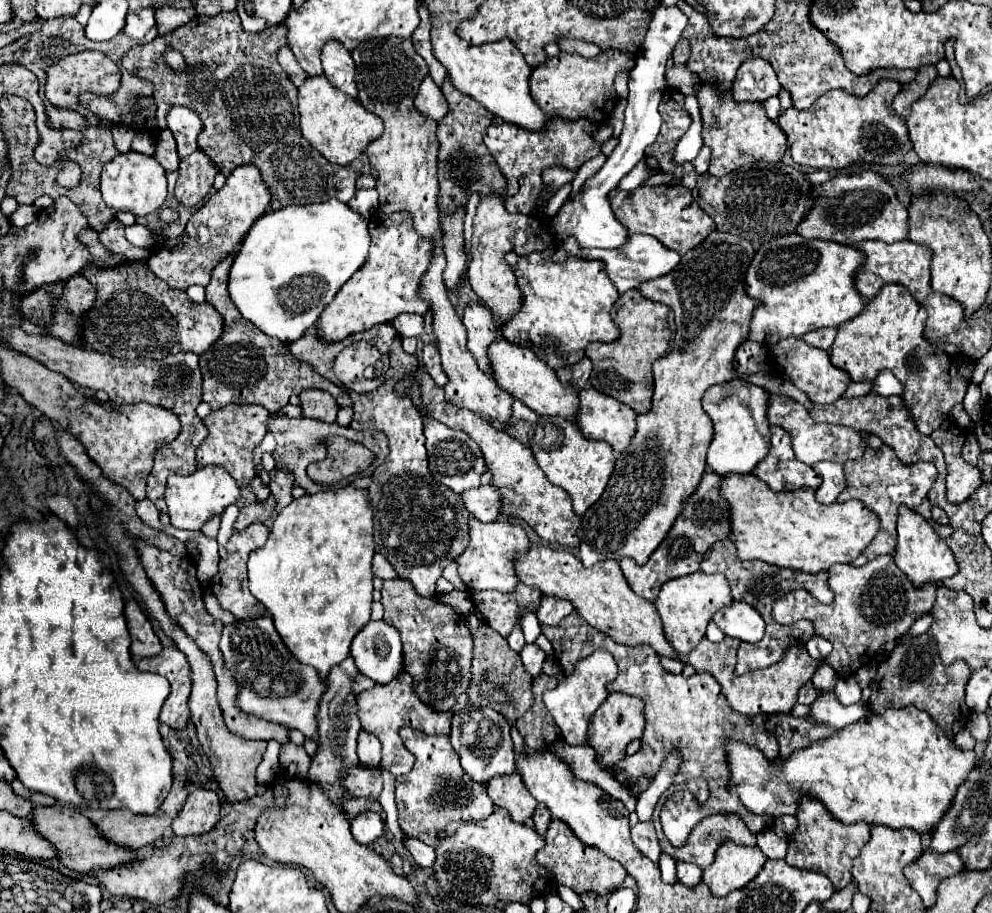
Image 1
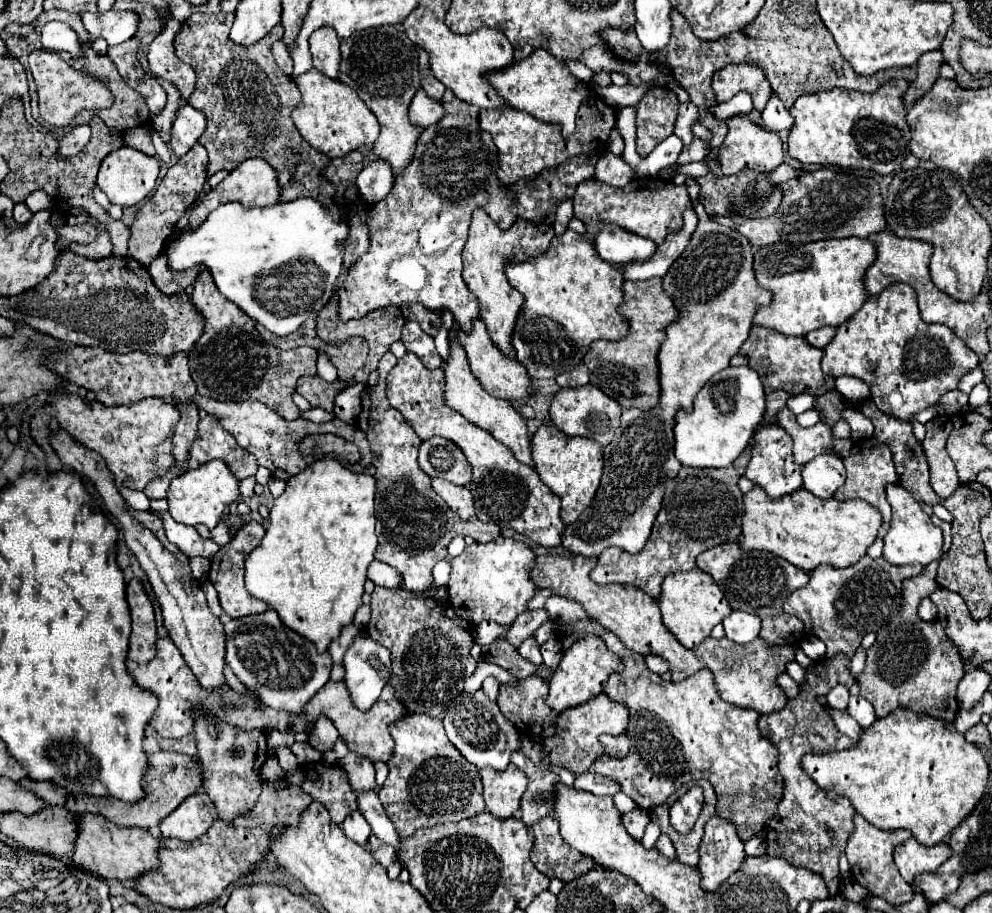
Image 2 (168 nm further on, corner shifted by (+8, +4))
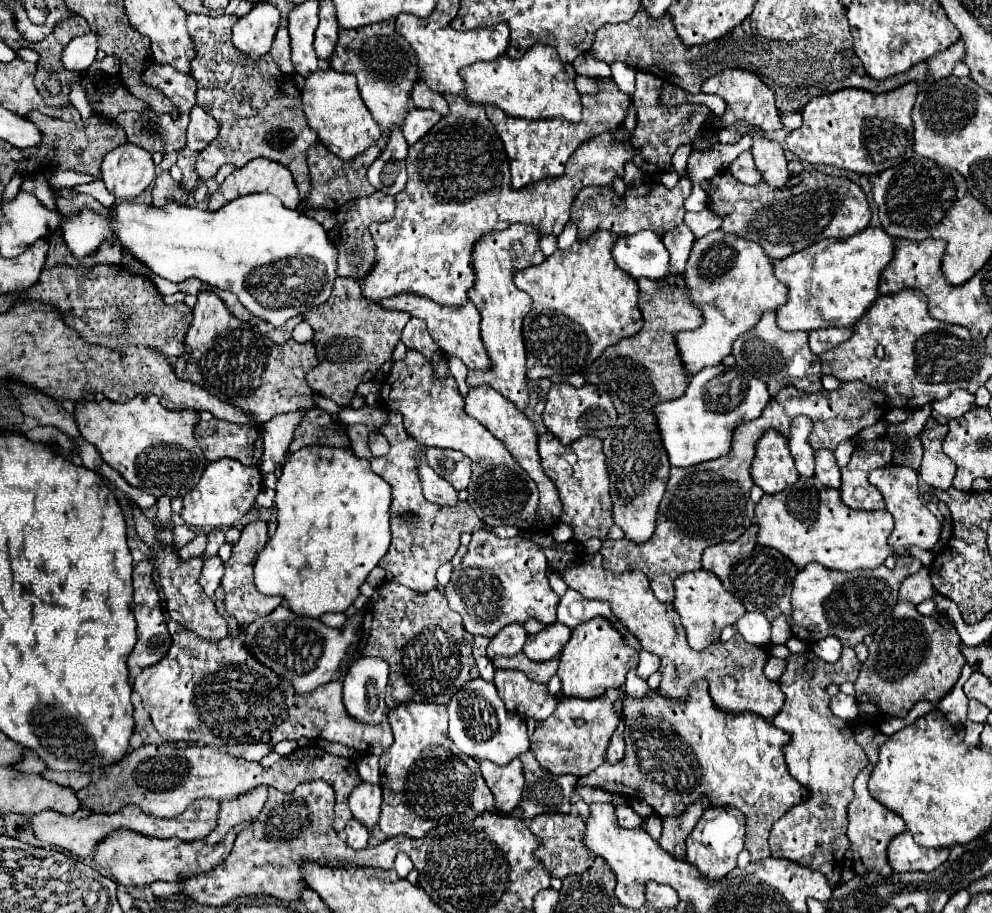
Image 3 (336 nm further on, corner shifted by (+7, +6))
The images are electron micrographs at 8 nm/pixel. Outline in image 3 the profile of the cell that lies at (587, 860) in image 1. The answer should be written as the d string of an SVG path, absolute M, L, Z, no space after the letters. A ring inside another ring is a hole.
M541 814L541 816L535 816L531 820L529 828L541 840L541 844L539 844L539 848L535 850L533 856L543 862L543 866L547 868L547 872L553 878L561 878L563 880L569 874L585 872L593 864L595 854L589 852L587 848L583 848L583 842L581 842L581 836L583 836L583 818L581 816L571 816L571 814Z

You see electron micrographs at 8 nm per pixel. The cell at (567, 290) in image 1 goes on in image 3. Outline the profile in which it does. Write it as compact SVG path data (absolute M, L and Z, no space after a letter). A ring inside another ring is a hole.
M593 232L587 240L581 240L567 250L557 250L555 254L547 256L541 264L515 272L513 282L517 284L517 288L533 298L533 308L523 320L529 380L583 372L595 358L603 354L607 346L617 344L621 338L629 338L641 330L643 318L637 308L639 288L637 282L627 276L627 272L623 272L611 256L611 244L615 244L615 240L617 238L611 232Z

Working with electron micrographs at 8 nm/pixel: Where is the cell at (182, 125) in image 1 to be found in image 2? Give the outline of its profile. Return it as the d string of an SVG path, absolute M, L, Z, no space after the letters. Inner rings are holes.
M182 104L178 108L178 114L172 126L172 138L170 138L170 146L174 154L184 156L198 142L204 130L206 130L206 118L190 104Z

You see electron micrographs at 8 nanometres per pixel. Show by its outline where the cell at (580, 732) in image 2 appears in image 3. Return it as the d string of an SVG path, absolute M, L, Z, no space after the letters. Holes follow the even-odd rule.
M561 696L559 708L547 720L529 722L531 752L535 754L537 762L551 774L585 776L605 762L605 748L619 722L619 714L607 696L587 702Z

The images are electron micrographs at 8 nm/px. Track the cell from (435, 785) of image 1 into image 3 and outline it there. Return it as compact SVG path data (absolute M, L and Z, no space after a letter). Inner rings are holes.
M403 704L403 708L395 708L389 712L389 724L395 742L383 756L379 758L381 768L381 788L383 788L383 804L379 828L385 836L405 834L409 838L423 838L431 828L447 822L463 822L473 820L475 816L487 812L493 806L491 790L487 788L479 762L471 756L459 752L451 738L447 736L447 710L441 704Z

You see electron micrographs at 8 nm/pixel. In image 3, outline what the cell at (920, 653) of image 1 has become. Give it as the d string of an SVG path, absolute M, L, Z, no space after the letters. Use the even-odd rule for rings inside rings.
M899 600L891 620L873 634L869 658L863 662L855 680L857 700L871 700L881 712L897 718L905 718L919 700L929 700L937 706L961 676L965 658L959 646L961 638L947 616L921 616L915 604Z

